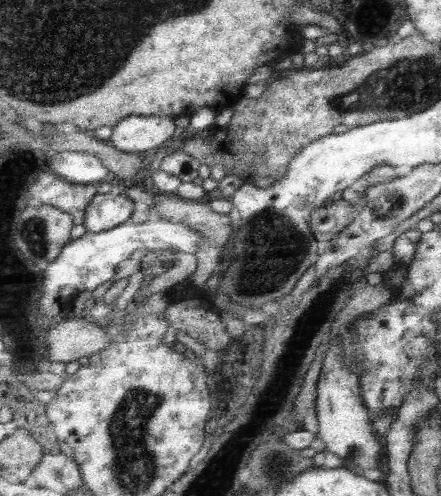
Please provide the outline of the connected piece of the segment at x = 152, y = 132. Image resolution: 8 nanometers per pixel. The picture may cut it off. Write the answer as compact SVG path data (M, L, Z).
M146 115L124 118L115 127L110 139L115 148L123 152L146 152L158 148L179 133L172 117Z

